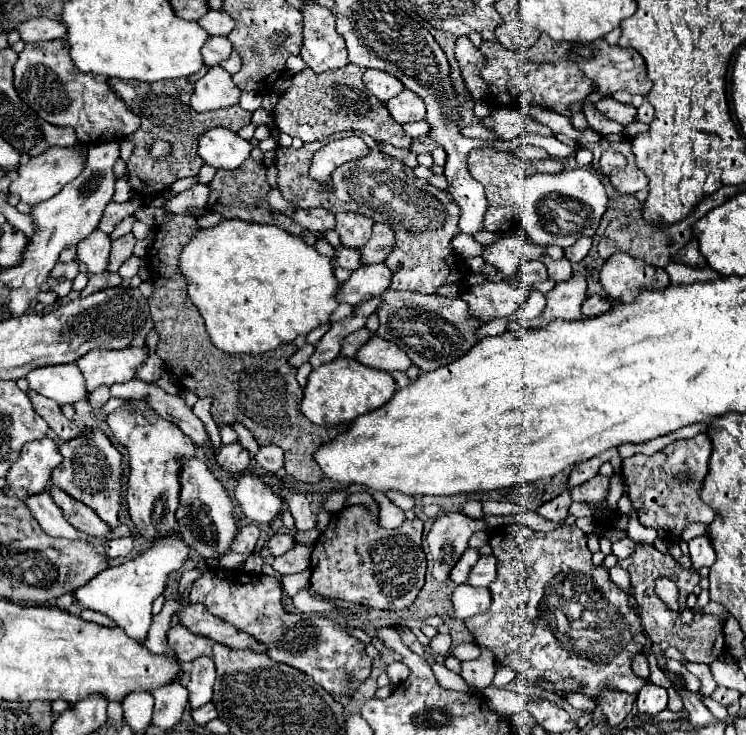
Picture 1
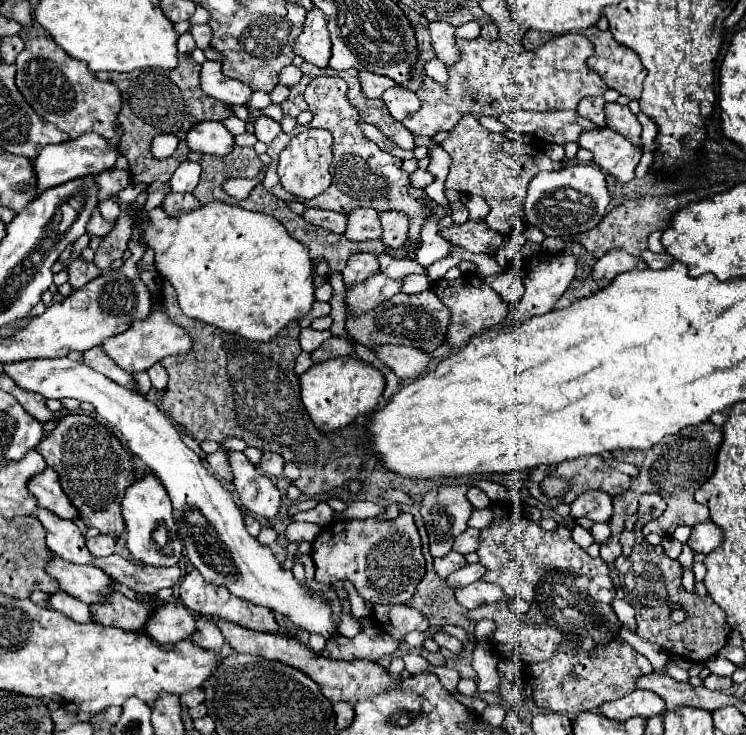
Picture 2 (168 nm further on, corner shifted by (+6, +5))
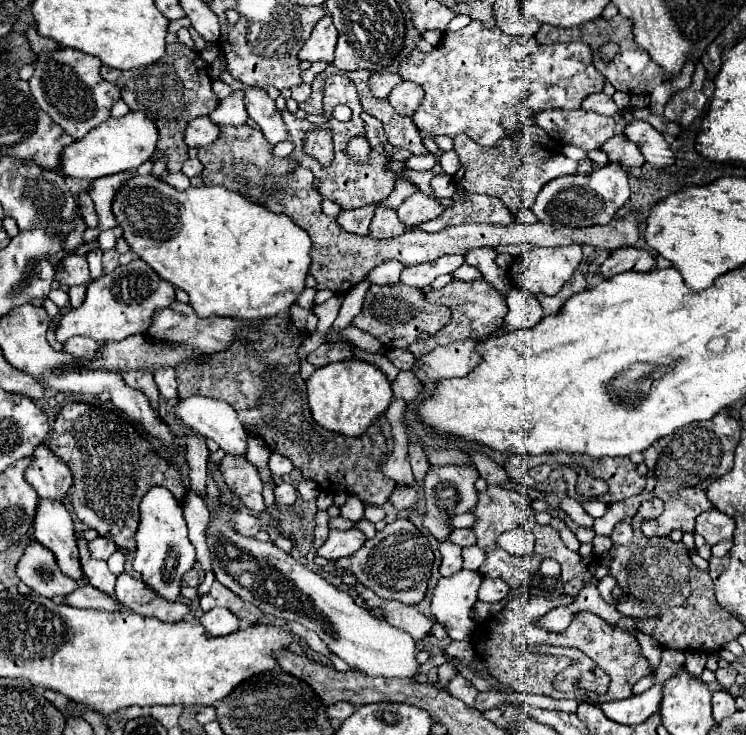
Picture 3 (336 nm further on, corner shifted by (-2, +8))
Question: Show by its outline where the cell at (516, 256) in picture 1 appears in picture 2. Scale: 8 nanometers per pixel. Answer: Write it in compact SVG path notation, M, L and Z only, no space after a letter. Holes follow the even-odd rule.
M468 219L462 225L452 223L450 227L444 227L438 231L446 241L452 245L458 245L470 253L486 253L494 255L498 247L502 245L502 235L488 227L486 219Z

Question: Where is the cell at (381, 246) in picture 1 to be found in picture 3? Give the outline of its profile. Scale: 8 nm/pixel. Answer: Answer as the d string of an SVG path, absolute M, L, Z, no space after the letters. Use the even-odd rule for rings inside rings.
M416 192L410 198L406 198L396 212L406 230L416 230L420 224L438 218L444 212L444 208L434 198Z

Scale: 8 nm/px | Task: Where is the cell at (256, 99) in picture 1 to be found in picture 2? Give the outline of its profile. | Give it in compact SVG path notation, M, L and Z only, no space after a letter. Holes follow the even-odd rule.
M256 91L256 93L252 95L252 99L250 99L250 103L248 103L246 107L264 109L264 107L268 107L268 105L272 105L272 99L270 99L270 95L268 95L268 93L262 93L262 91Z

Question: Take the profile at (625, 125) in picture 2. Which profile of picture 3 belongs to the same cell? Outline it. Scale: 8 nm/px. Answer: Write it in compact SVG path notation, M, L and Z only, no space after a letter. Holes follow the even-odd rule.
M644 120L630 122L624 128L624 134L628 140L632 140L640 148L640 152L644 154L648 164L652 164L656 168L674 164L674 154L670 152L670 146L668 146L664 134L660 134L652 124L648 124Z

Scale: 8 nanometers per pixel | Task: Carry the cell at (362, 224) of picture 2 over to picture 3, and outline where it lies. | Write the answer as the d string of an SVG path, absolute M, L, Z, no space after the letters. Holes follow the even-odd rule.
M376 208L374 218L370 222L370 230L368 230L370 238L394 238L402 232L404 232L404 226L400 224L392 208Z

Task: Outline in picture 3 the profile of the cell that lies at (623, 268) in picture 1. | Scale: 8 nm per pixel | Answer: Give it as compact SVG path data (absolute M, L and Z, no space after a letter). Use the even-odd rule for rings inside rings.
M618 248L600 266L600 272L604 274L604 278L612 278L612 276L628 272L628 270L648 272L654 268L656 268L656 262L650 252L646 252L642 248Z

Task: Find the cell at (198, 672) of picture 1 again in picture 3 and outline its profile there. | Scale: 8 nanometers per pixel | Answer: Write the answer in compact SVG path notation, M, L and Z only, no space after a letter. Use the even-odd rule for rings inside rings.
M214 608L200 618L210 636L228 636L240 628L240 620L228 608Z

